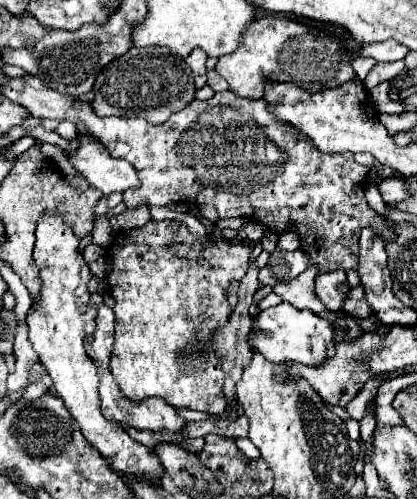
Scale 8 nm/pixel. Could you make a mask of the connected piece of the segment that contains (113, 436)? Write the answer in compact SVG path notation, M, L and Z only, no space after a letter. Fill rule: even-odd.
M46 210L40 216L36 226L34 260L40 268L42 290L40 296L34 298L34 304L26 316L26 324L30 328L28 336L32 348L40 356L40 362L52 376L58 396L78 422L88 444L94 446L102 456L108 456L112 468L128 474L146 474L152 478L152 482L156 482L156 474L160 474L160 462L152 458L152 450L134 442L120 424L106 420L100 412L98 372L84 350L84 342L92 334L96 320L96 308L90 306L90 292L86 286L92 272L82 252L78 252L78 246L80 236L74 234L72 226L58 212Z

